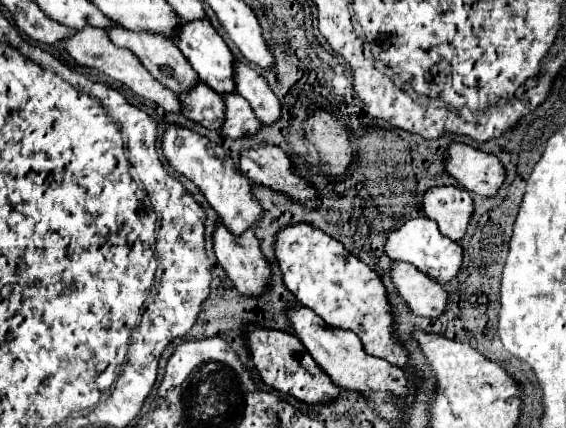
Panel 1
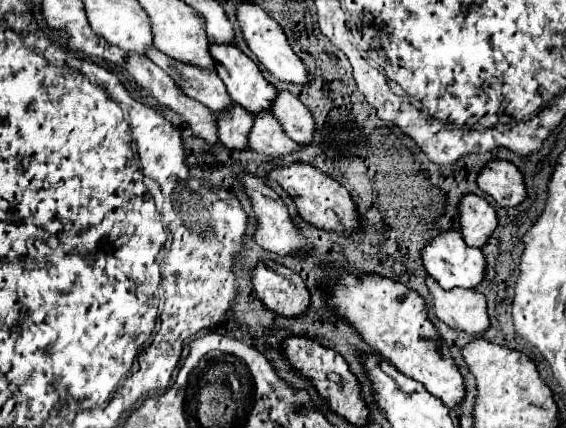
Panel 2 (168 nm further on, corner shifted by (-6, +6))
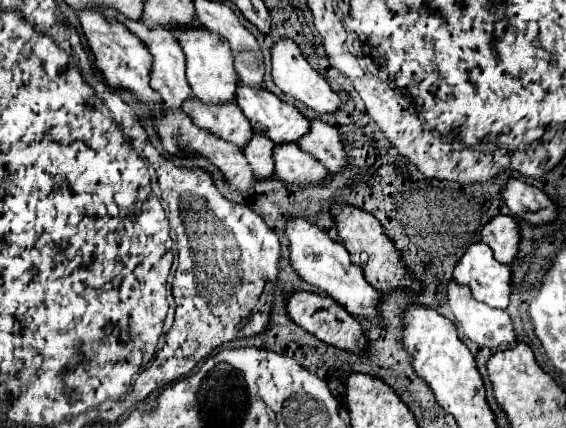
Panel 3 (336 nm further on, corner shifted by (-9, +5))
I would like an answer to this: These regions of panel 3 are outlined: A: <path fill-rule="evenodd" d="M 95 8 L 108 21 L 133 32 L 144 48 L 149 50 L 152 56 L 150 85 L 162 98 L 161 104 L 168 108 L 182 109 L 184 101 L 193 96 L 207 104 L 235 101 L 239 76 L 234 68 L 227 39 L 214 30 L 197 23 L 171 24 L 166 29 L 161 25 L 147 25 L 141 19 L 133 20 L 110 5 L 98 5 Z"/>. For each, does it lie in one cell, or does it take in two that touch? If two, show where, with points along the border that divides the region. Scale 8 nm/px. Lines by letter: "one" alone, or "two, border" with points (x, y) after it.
A: two, border (168, 29), (184, 53), (185, 77), (193, 95)

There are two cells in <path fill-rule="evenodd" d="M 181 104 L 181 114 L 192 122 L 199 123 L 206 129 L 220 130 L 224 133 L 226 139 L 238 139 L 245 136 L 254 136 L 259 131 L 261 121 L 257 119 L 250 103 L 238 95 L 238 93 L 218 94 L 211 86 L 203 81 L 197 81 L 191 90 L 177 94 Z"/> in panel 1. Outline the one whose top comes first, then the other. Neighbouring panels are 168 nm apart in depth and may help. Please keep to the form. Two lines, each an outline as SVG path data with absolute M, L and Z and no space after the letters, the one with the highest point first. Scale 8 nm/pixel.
M197 81L191 90L177 94L181 114L206 129L220 130L224 119L224 102L211 86Z
M221 93L224 102L224 119L220 131L226 139L238 139L254 136L259 131L261 121L257 119L250 103L238 93Z

